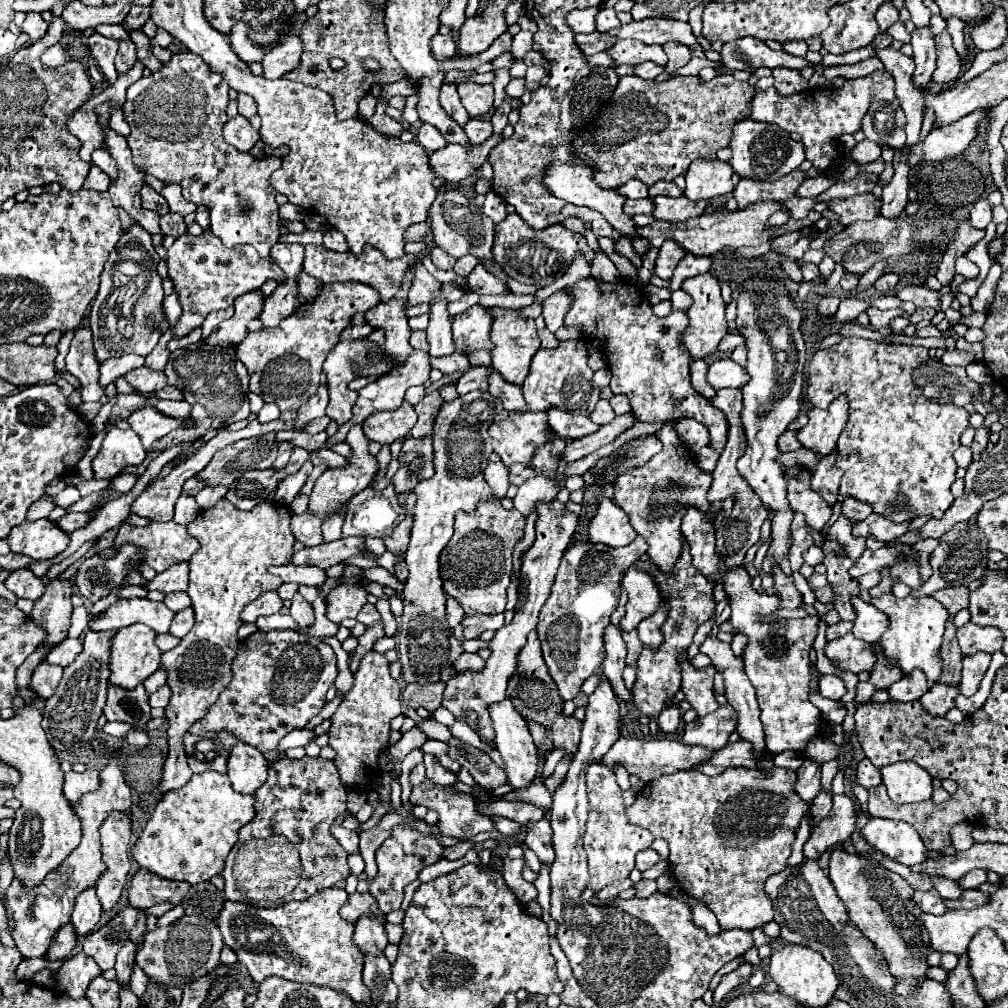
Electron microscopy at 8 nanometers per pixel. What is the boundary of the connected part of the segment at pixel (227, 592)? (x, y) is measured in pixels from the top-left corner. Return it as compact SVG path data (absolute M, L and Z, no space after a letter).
M220 498L212 508L202 510L188 524L188 532L200 540L200 552L190 560L188 586L196 624L174 650L162 654L162 666L168 670L172 698L166 706L168 758L156 790L156 800L162 800L166 792L184 786L190 780L192 770L186 762L182 738L196 720L206 716L208 706L218 700L218 694L230 680L230 662L238 648L236 632L242 624L240 612L262 592L280 588L282 580L268 574L268 566L288 564L294 552L290 510L266 500L256 504L250 512L242 512L234 504L228 504L226 498Z

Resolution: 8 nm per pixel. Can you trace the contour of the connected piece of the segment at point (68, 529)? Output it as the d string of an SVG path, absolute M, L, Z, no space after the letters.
M86 512L86 514L64 514L64 516L56 522L56 526L58 526L62 532L72 534L74 530L86 526L88 520L90 520L90 514L88 514L88 512Z

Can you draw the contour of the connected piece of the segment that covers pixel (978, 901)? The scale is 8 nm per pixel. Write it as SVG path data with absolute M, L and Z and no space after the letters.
M964 890L962 896L956 898L956 900L944 900L946 908L966 908L966 910L978 908L986 902L988 902L988 894L984 894L980 890Z

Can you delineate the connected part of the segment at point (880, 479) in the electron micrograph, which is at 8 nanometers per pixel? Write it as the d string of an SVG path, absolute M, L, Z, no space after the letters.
M848 336L840 344L818 350L808 366L806 392L808 400L816 408L828 408L838 396L846 396L850 402L850 418L838 440L836 466L844 470L840 494L856 498L872 506L874 514L886 516L892 522L914 520L916 516L942 518L952 506L954 496L950 486L956 480L954 450L960 446L960 434L968 428L968 412L952 402L940 404L934 398L926 398L914 384L914 370L928 362L928 350L896 344L876 344L870 340Z

